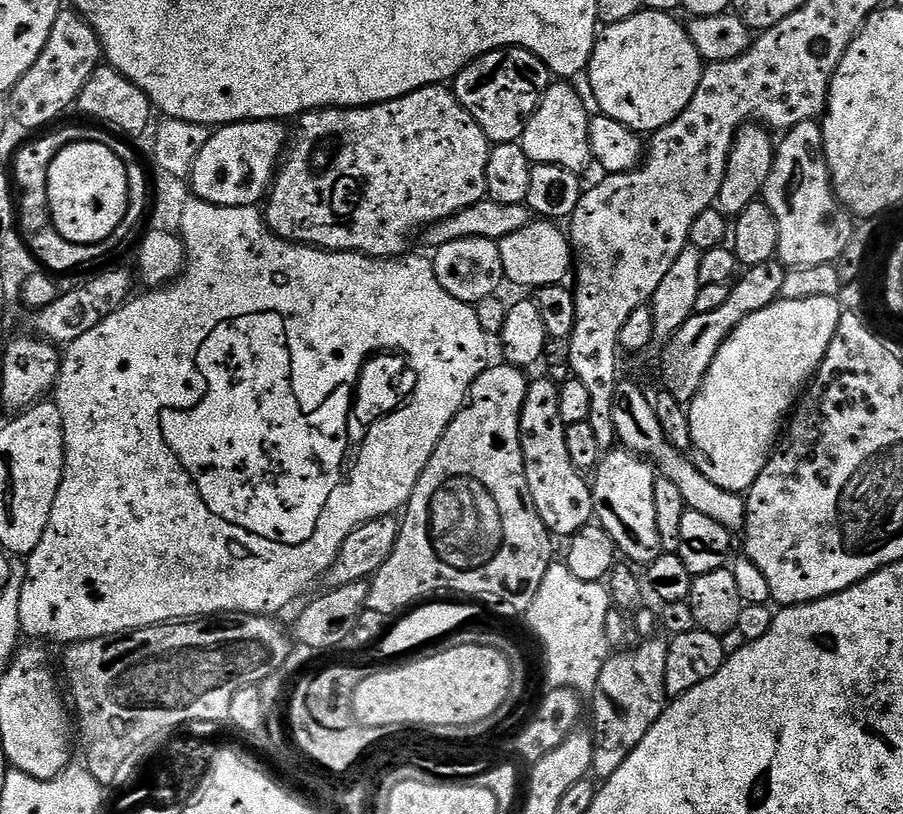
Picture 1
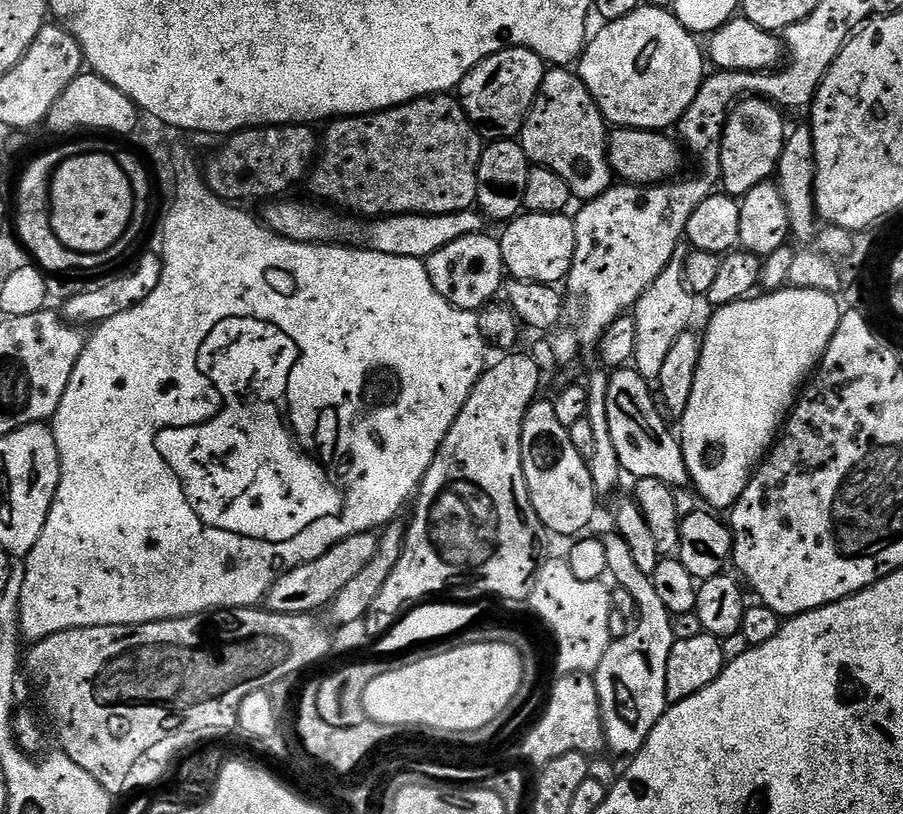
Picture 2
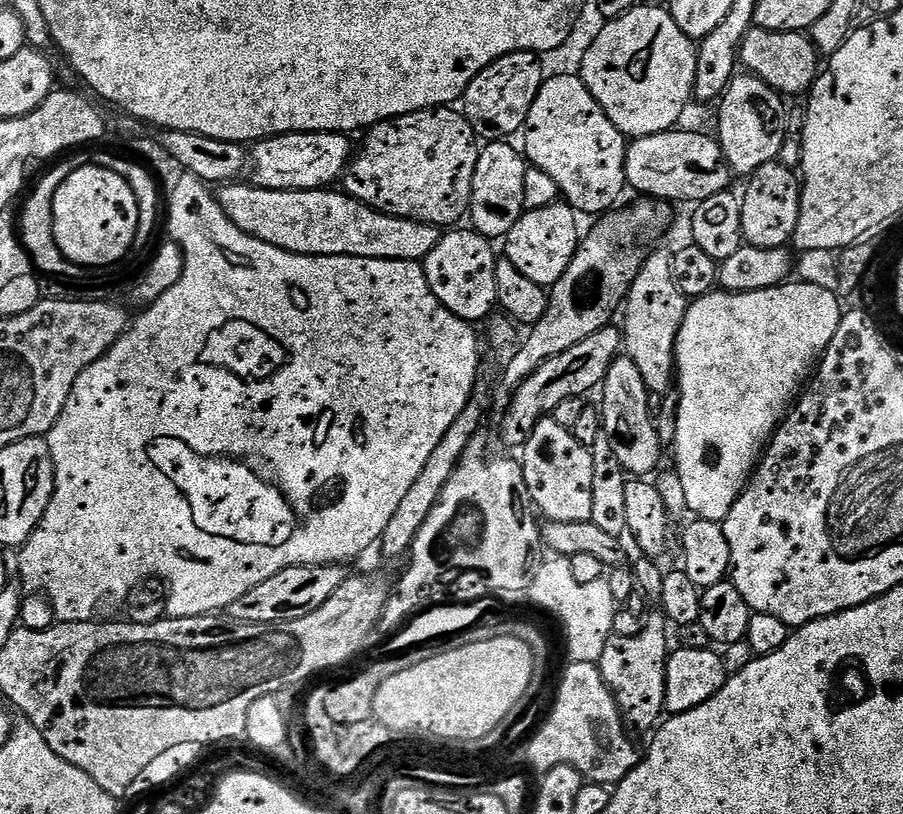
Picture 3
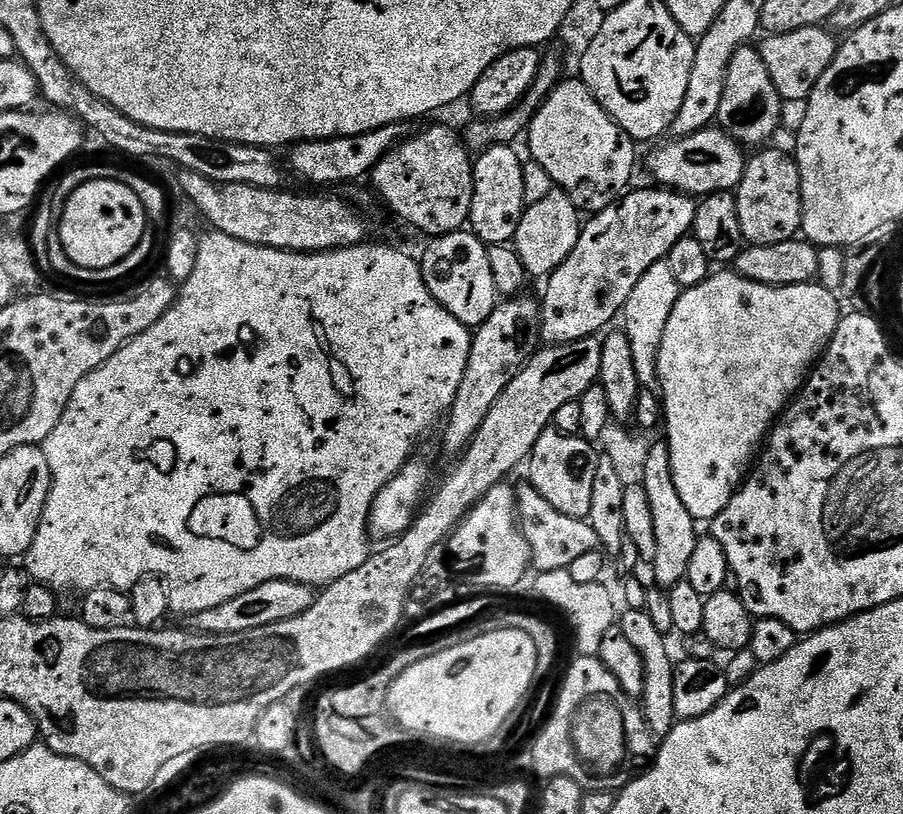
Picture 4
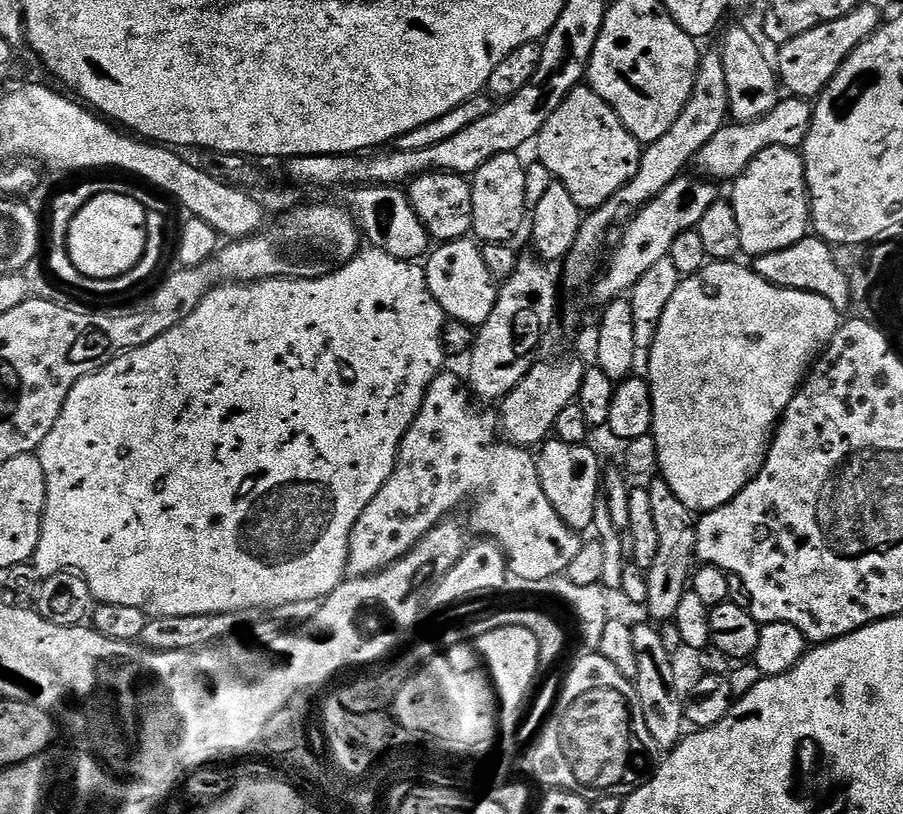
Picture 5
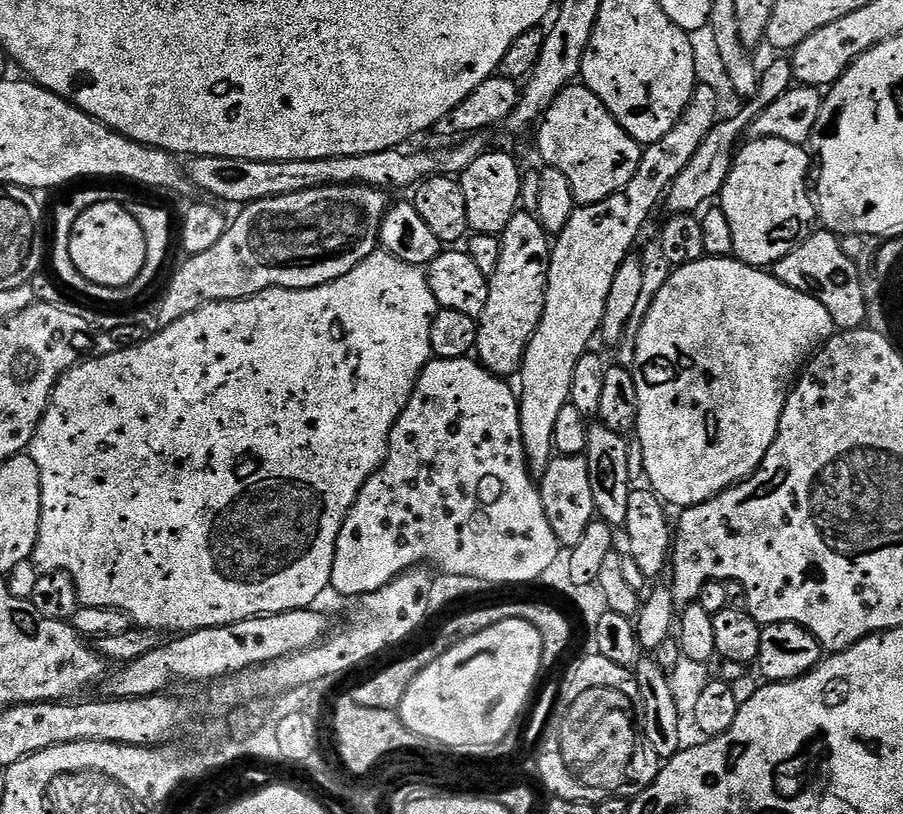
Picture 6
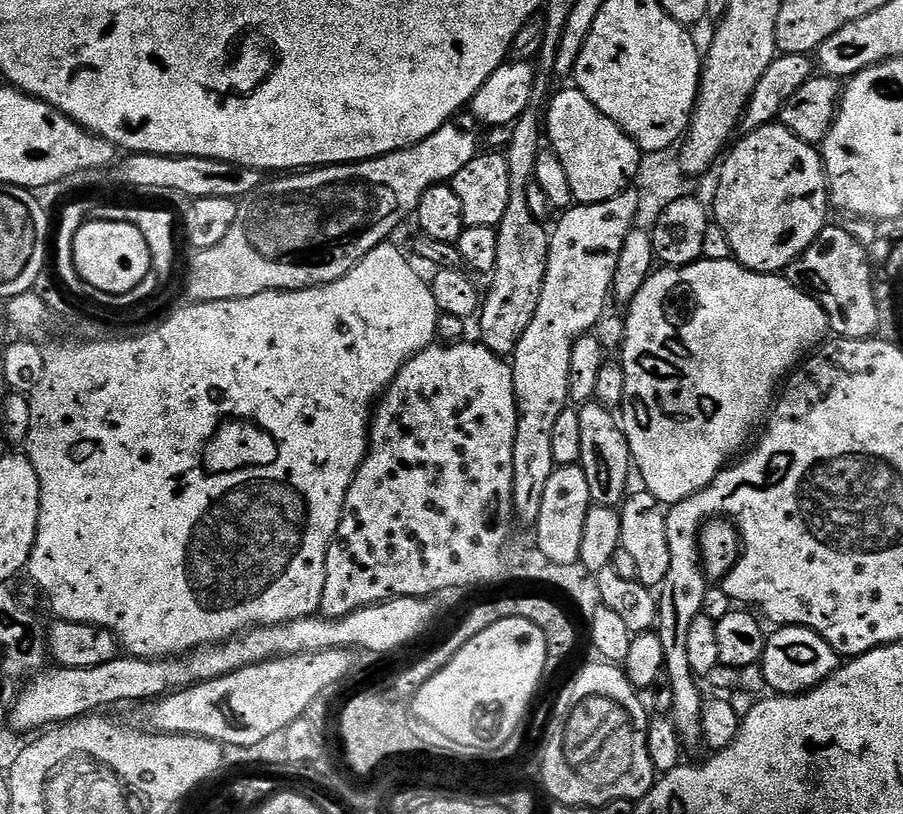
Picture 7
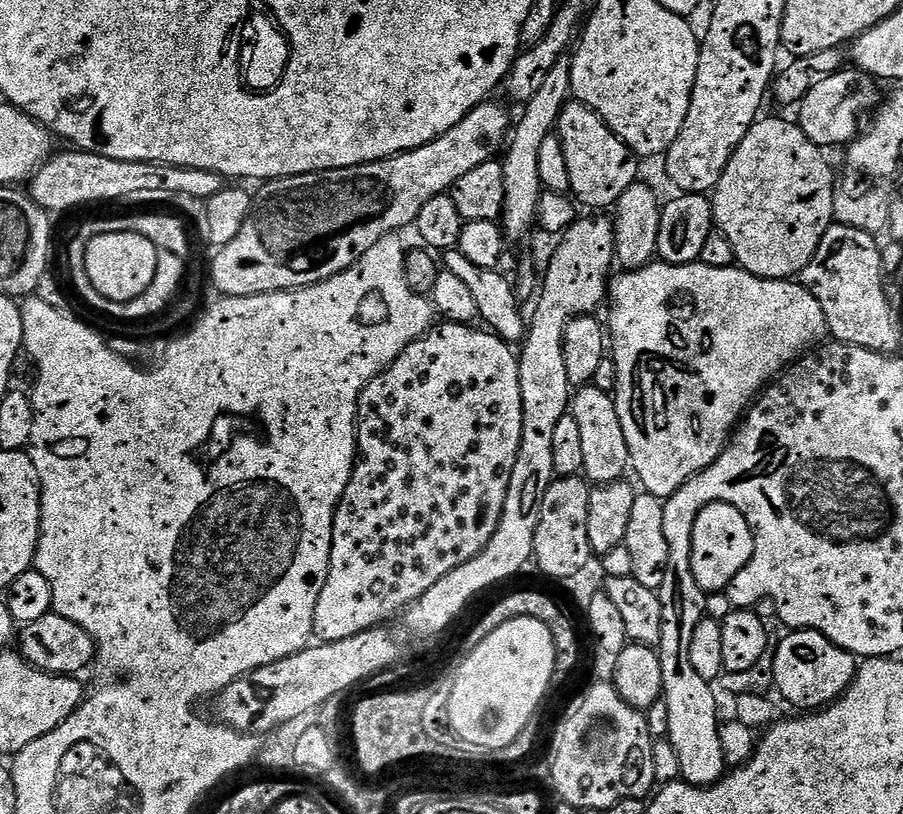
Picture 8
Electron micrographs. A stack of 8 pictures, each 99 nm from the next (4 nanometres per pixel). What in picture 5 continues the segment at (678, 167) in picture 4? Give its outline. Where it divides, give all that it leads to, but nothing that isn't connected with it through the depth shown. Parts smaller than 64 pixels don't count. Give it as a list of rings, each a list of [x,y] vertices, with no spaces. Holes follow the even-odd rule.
[[[789,95],[787,98],[780,99],[774,110],[770,110],[768,114],[754,122],[745,124],[729,122],[722,130],[718,130],[718,134],[714,134],[714,138],[710,138],[710,142],[706,142],[706,146],[698,150],[694,159],[694,168],[696,166],[700,171],[697,173],[709,181],[732,182],[744,173],[746,166],[750,166],[750,162],[762,150],[774,146],[803,149],[806,134],[812,125],[812,109],[813,105],[807,99]]]

